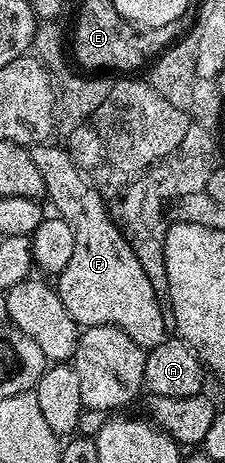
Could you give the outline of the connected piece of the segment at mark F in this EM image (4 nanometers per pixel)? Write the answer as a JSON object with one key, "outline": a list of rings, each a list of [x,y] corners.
{"outline":[[[53,144],[34,145],[31,152],[39,175],[43,175],[48,204],[57,208],[54,209],[56,216],[68,223],[75,239],[67,267],[55,277],[55,288],[59,299],[63,299],[63,307],[67,307],[78,326],[114,325],[127,331],[141,349],[159,347],[159,343],[167,339],[167,313],[162,298],[161,301],[157,298],[159,289],[154,278],[143,271],[139,255],[131,251],[131,243],[127,243],[114,223],[106,198],[94,182],[76,165],[68,148],[61,146],[60,149]]]}

